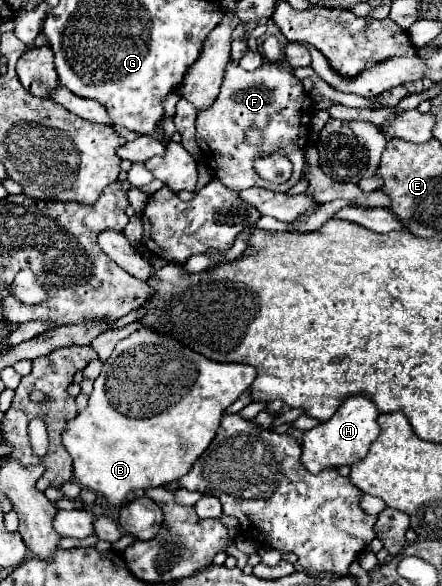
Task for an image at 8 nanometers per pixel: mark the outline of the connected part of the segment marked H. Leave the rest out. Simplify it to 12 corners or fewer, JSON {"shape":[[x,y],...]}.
{"shape":[[346,399],[302,437],[310,473],[358,463],[380,435],[378,409]]}

